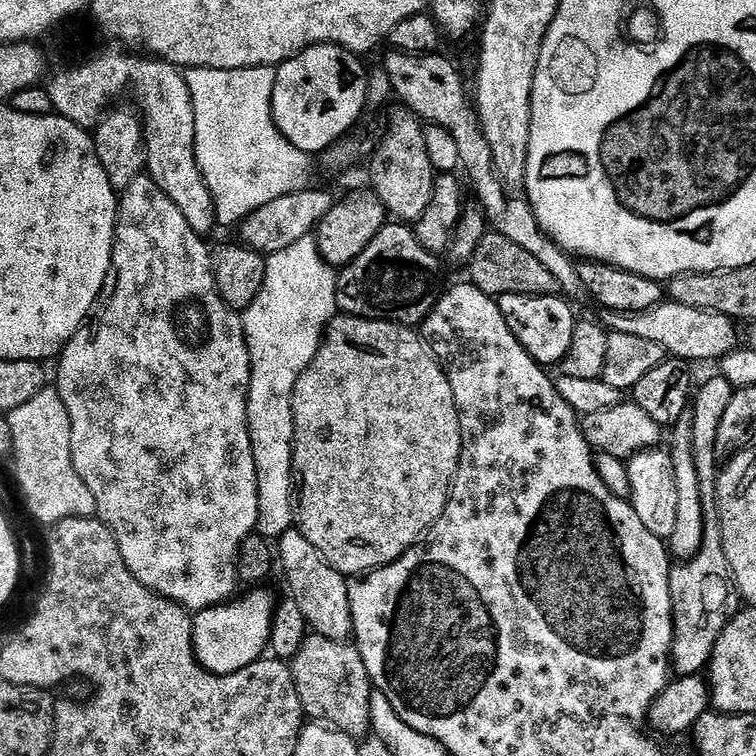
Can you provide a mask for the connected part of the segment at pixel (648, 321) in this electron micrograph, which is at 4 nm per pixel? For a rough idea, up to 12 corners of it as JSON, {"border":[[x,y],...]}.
{"border":[[665,302],[608,312],[607,327],[677,360],[735,352],[737,321]]}

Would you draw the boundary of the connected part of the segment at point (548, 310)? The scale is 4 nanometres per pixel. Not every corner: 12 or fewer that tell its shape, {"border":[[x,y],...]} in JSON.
{"border":[[502,294],[510,334],[559,365],[578,316],[560,294]]}

